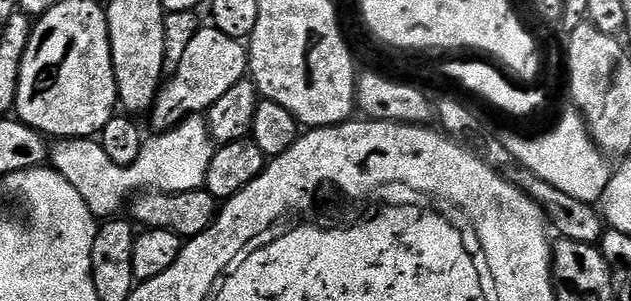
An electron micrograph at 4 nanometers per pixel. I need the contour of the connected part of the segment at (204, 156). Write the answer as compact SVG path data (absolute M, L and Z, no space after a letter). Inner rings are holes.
M191 114L172 130L152 133L144 141L137 160L128 166L113 164L105 148L94 137L58 139L50 147L49 162L58 174L73 184L73 188L77 188L77 192L81 192L81 200L89 204L89 212L93 212L96 219L110 220L140 192L159 190L162 194L180 194L204 189L206 174L216 149L206 117Z

